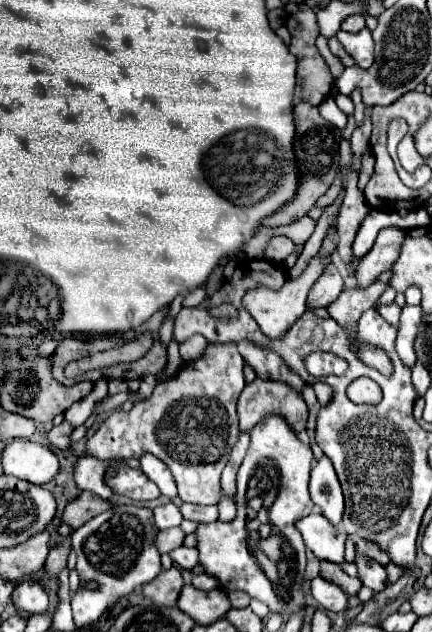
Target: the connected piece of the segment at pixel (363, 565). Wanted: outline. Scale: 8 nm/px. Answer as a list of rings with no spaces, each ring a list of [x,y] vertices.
[[[357,556],[355,558],[355,566],[357,566],[357,570],[359,570],[359,578],[361,578],[361,582],[365,584],[365,586],[369,586],[371,590],[375,590],[375,592],[379,592],[379,590],[383,590],[385,588],[385,568],[379,564],[379,562],[375,562],[375,560],[369,560],[367,556]]]

